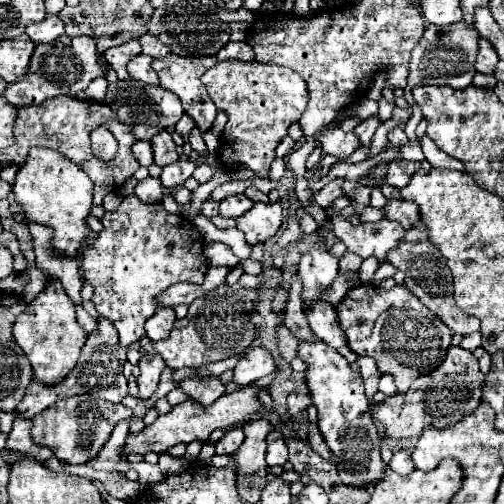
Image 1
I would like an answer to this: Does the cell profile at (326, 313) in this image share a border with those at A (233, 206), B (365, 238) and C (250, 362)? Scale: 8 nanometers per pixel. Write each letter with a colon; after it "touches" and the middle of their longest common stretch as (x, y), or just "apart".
A: apart
B: apart
C: apart

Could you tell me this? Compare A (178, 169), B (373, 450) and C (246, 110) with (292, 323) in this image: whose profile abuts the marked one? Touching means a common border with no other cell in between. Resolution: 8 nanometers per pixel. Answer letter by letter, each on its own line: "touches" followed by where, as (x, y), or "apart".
A: apart
B: touches (309, 341)
C: apart

